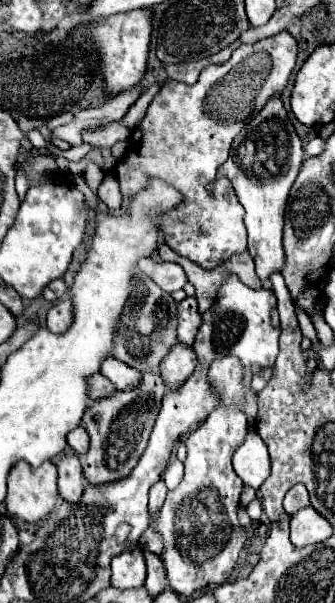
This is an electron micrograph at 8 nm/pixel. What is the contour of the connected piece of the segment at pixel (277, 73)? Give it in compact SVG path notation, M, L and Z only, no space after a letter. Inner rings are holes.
M280 31L278 35L260 39L252 45L240 45L228 63L224 65L208 65L196 85L184 85L178 81L166 81L160 93L150 103L150 109L144 121L134 129L130 137L130 145L126 155L116 165L116 179L120 183L120 191L126 199L144 191L150 179L160 179L182 193L182 201L170 209L168 213L160 213L158 229L164 235L164 241L170 249L184 257L192 257L198 265L210 267L220 265L232 253L242 253L247 250L248 235L244 225L244 207L236 199L236 191L228 179L216 179L218 169L228 161L228 151L234 137L240 133L240 127L264 107L268 97L282 93L288 83L288 77L294 69L298 53L298 43L288 31ZM212 185L212 191L206 189Z

